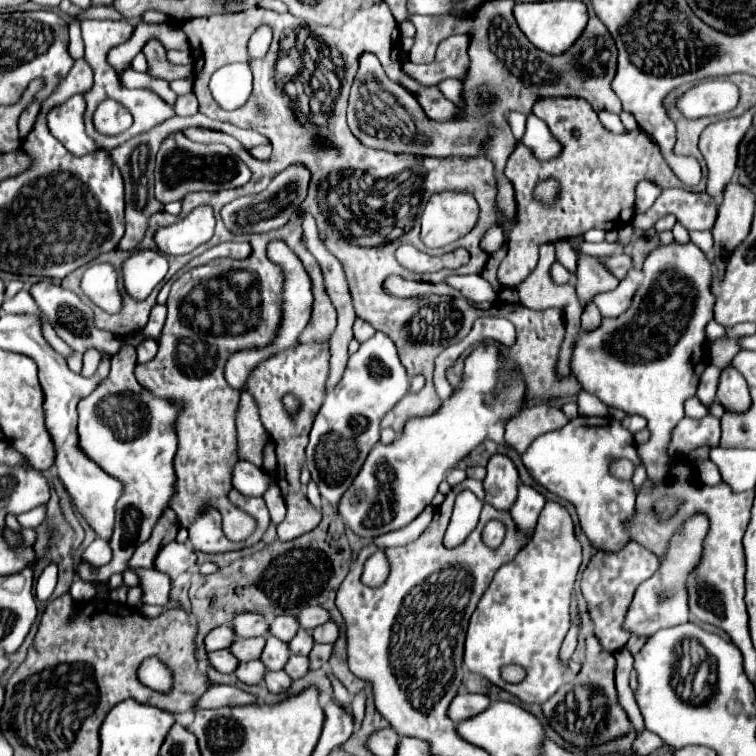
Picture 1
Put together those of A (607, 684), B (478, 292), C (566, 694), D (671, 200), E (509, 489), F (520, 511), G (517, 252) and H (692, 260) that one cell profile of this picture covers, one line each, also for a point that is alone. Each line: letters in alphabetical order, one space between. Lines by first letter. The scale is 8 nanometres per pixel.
A C
B
D
E
F
G
H

